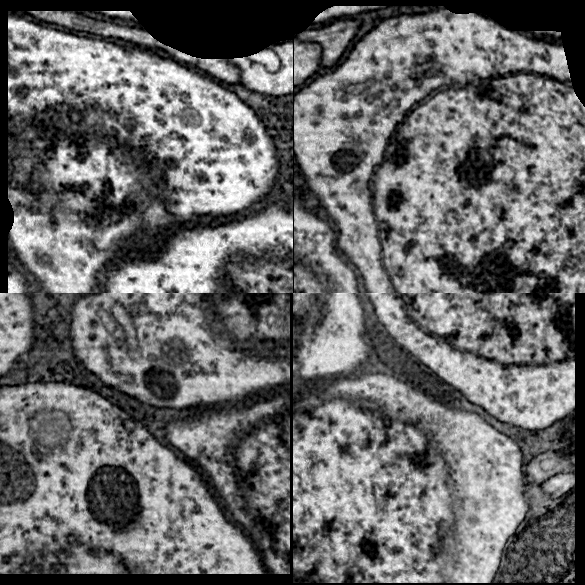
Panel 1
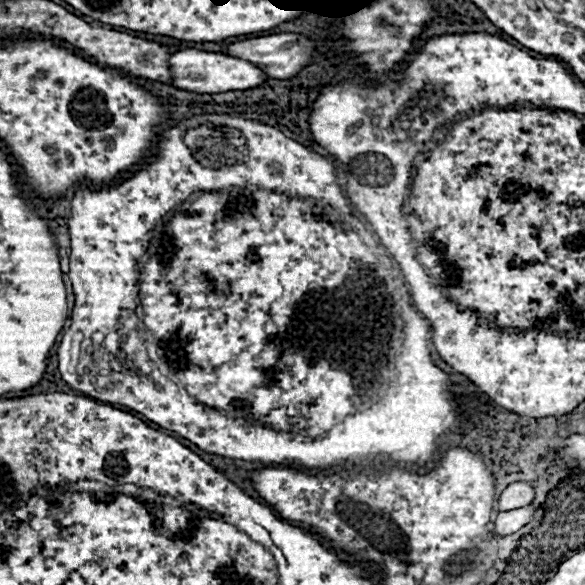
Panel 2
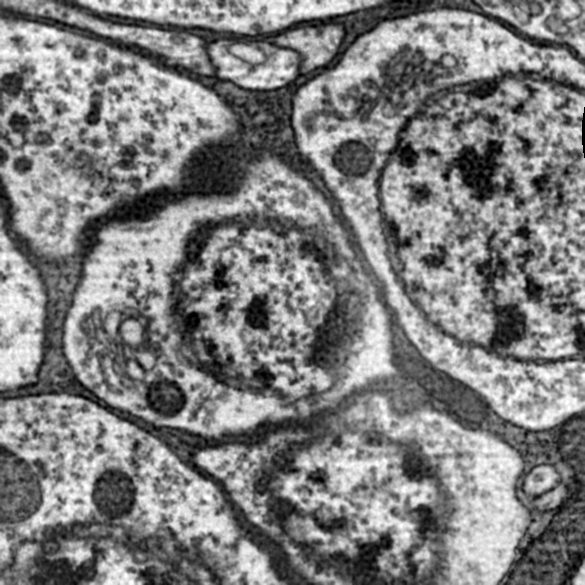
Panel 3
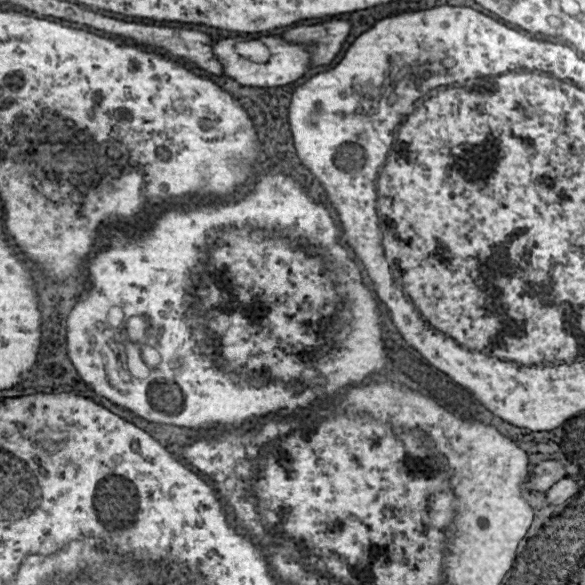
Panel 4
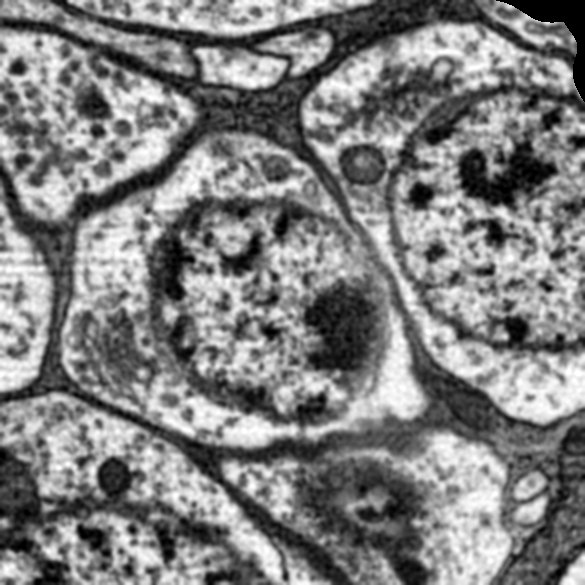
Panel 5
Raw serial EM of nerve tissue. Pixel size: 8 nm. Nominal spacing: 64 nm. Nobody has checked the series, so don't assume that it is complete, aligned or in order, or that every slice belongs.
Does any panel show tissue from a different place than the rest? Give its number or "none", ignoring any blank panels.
none

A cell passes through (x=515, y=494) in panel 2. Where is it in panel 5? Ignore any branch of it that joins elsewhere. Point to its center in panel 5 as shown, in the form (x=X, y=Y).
(x=529, y=486)

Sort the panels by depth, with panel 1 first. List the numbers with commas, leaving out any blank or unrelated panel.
1, 4, 3, 5, 2

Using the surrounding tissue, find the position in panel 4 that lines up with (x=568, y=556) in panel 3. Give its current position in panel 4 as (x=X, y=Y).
(x=568, y=556)

